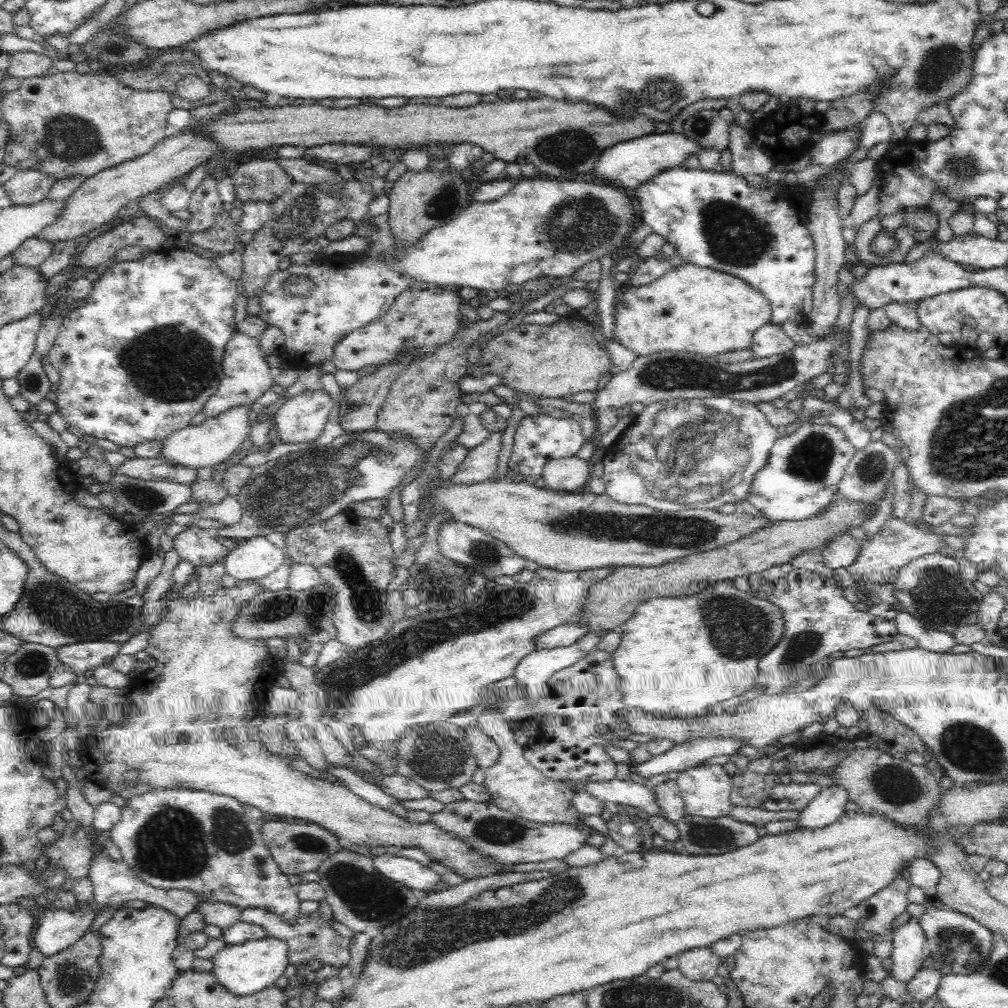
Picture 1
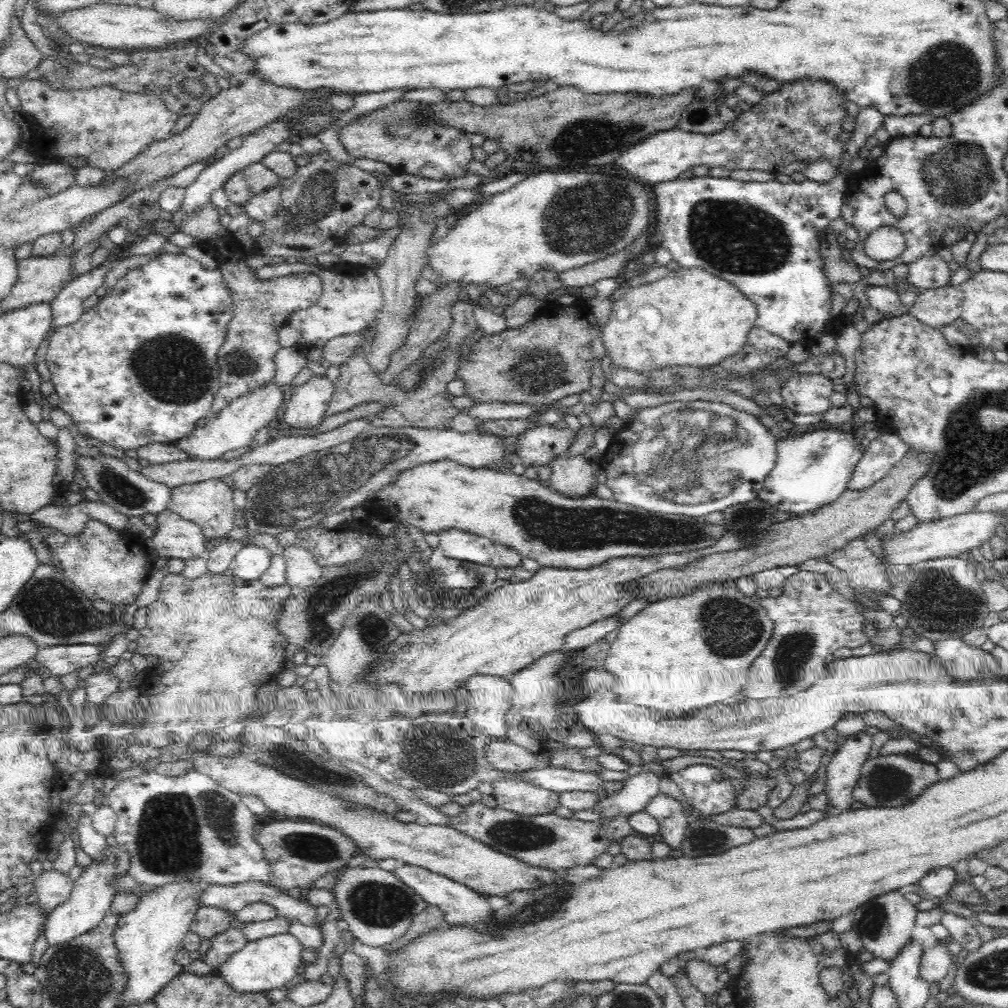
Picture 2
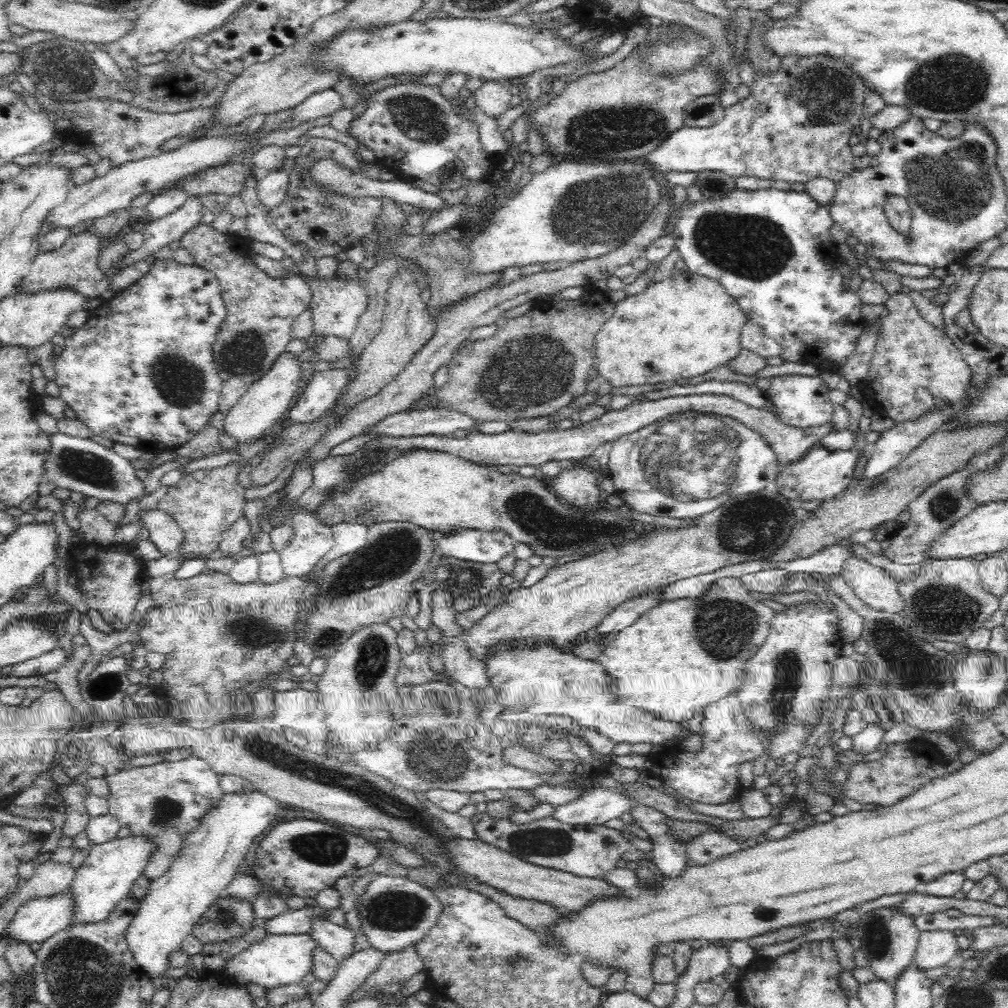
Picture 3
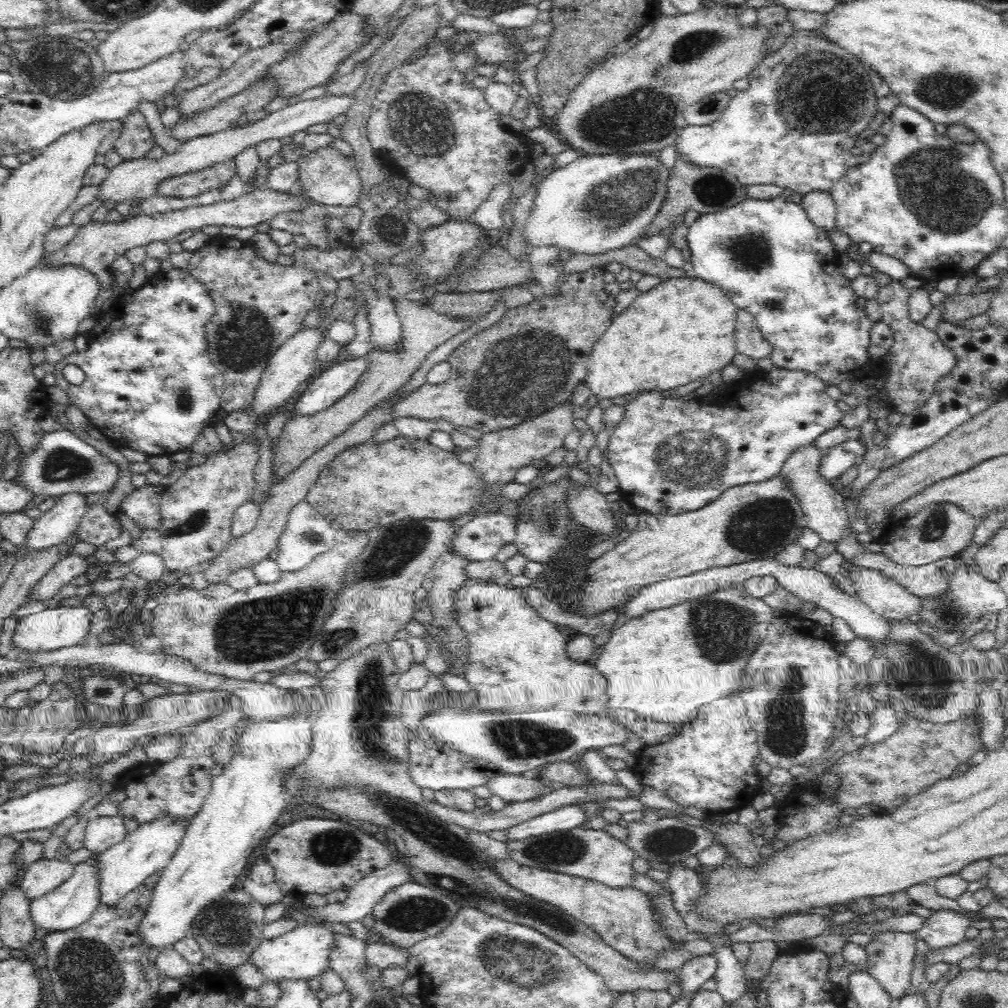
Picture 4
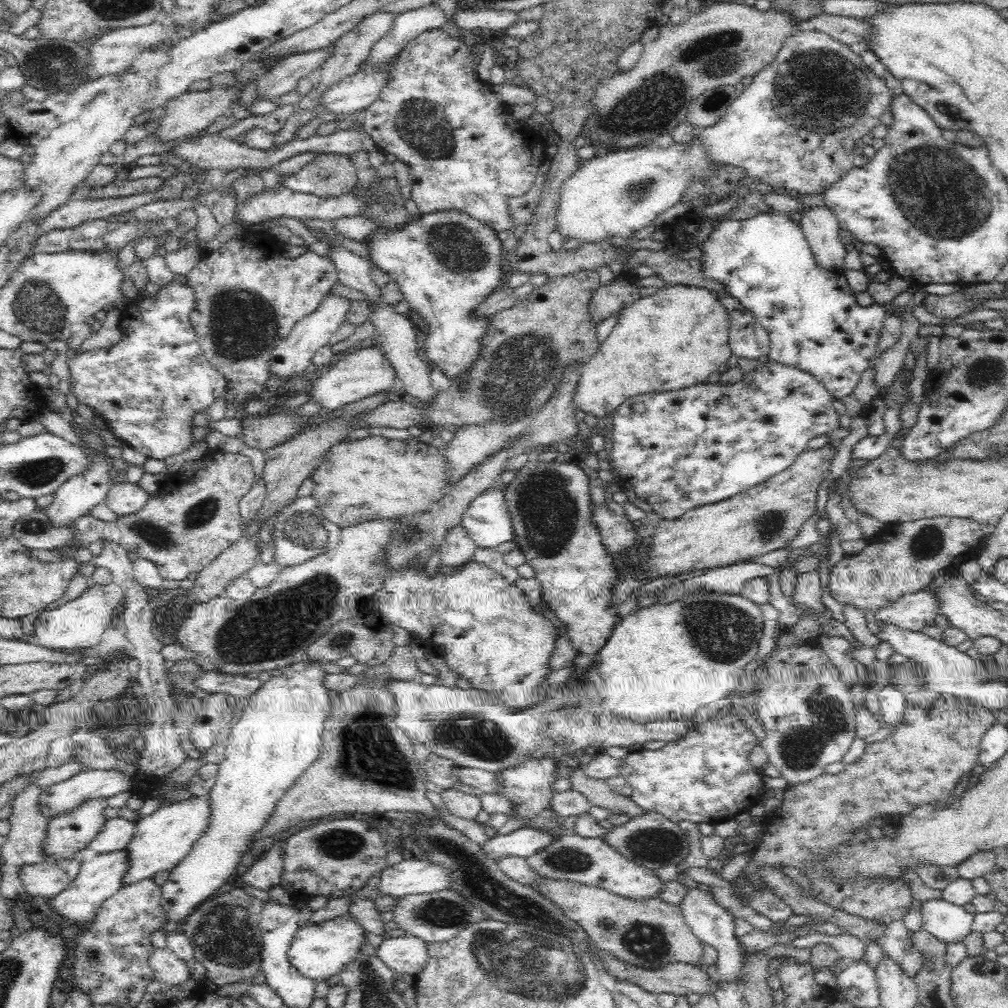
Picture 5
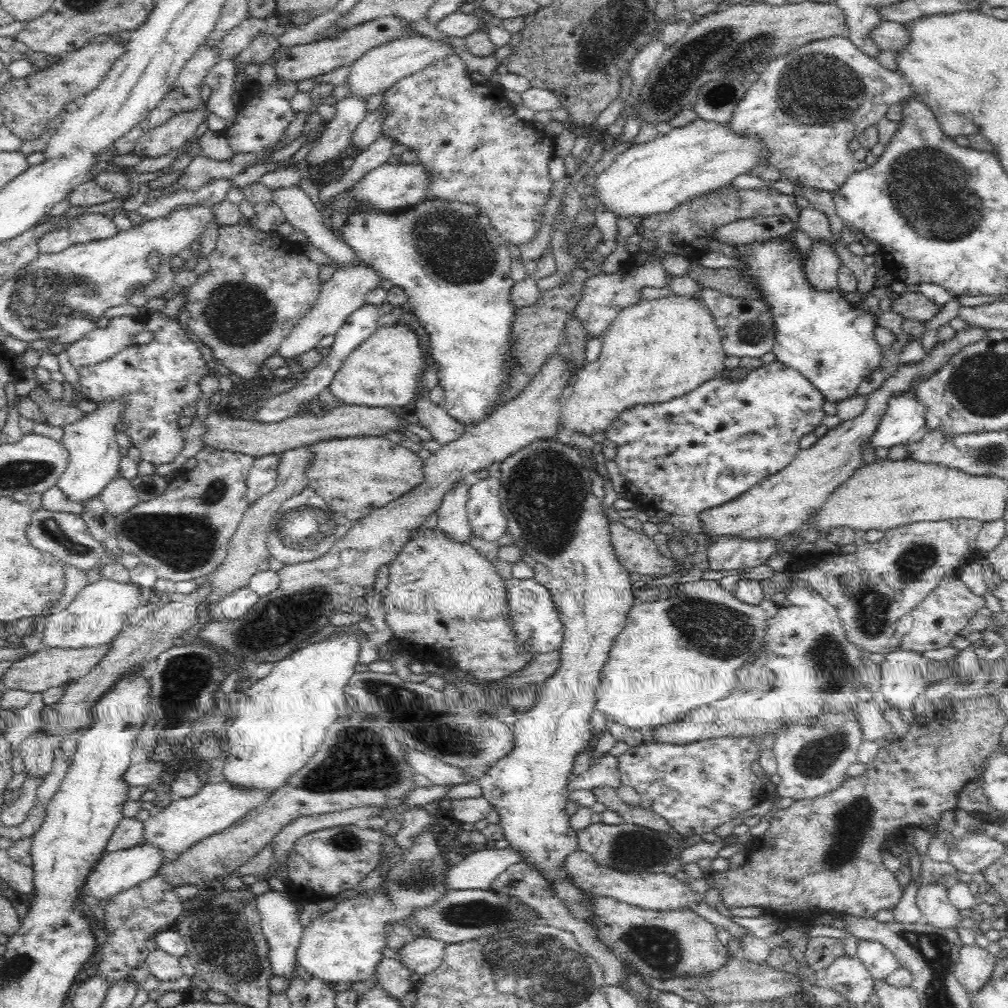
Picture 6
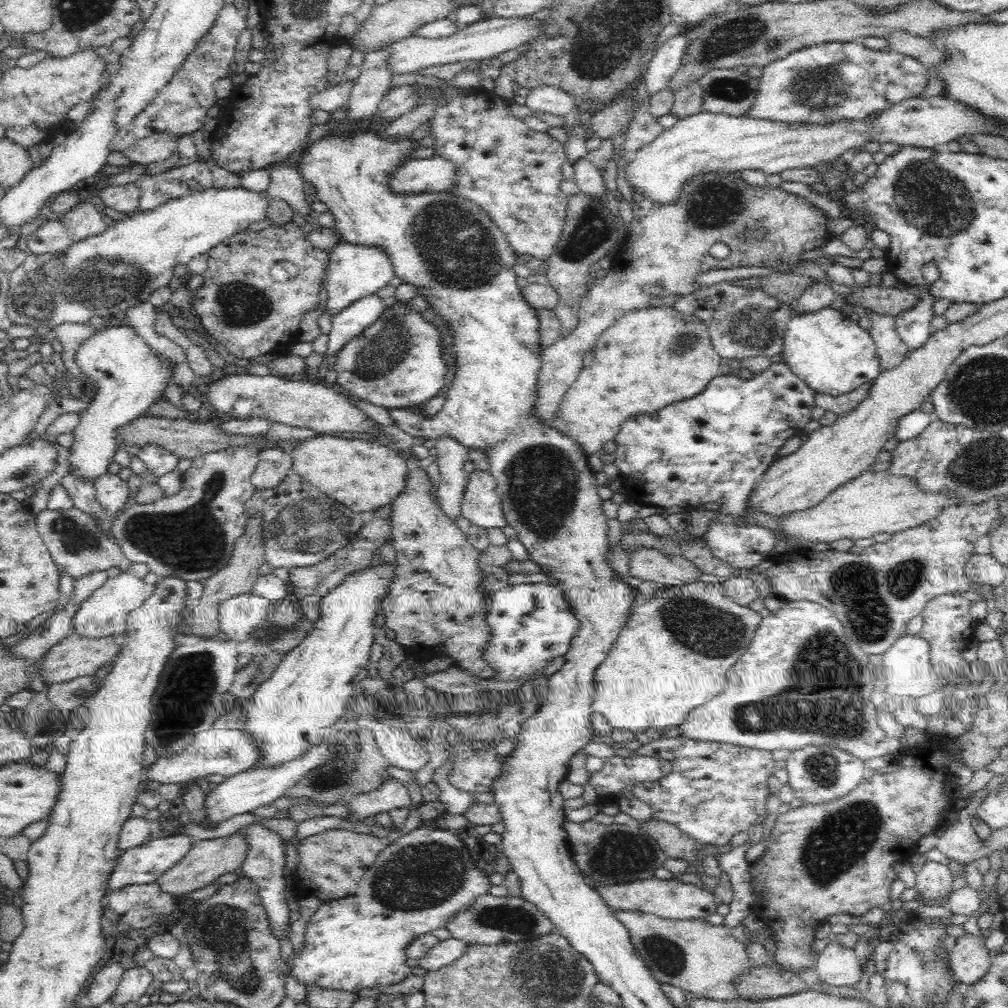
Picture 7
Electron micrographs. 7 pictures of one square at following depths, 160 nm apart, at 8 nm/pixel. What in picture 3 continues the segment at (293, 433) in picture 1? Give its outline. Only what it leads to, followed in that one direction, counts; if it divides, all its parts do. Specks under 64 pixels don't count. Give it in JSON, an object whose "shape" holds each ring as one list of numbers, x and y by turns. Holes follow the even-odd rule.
{"shape":[[334,368,314,372,300,398,290,409,292,423,314,423,333,405,349,382,350,369]]}

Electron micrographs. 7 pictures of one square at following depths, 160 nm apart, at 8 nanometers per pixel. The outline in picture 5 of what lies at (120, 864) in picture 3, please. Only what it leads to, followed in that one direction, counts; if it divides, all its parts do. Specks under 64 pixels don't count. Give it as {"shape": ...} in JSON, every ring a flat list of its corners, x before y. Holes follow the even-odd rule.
{"shape":[[210,794,196,796,186,801,164,804,152,815,146,815,135,824,132,840,125,851,131,860,123,884,132,884,153,878,159,872,173,869,190,852,195,842,207,831,212,814]]}

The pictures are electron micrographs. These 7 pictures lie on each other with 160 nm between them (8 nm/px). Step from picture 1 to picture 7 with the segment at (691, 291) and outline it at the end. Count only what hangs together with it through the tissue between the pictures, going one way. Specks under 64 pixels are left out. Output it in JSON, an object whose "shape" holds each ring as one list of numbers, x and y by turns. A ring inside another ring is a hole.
{"shape":[[649,307,624,314,599,336,593,353,593,363,583,367,557,411,568,428,568,436,581,446,587,456,602,452,604,444,615,440,622,423,630,417,655,413,669,404,699,395,720,374,721,356,713,348,707,327,694,316,681,314,672,307]]}

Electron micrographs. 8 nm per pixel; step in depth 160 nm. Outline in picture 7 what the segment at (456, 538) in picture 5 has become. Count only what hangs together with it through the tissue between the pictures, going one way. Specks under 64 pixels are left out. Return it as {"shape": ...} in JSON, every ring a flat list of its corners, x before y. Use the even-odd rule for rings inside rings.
{"shape":[[448,437,436,439,435,448,438,451,437,464,440,472,436,495,444,514,456,521,456,518,461,516,460,504,467,480,467,472,463,468,464,463,467,462,469,450]]}

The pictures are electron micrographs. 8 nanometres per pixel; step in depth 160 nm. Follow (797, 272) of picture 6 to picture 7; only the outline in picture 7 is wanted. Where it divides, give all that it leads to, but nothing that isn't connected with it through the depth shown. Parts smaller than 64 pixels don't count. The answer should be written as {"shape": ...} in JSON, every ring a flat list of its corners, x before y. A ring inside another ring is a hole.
{"shape":[[830,306,820,312,802,314,802,316,797,316,797,313,793,312,785,332,785,343,781,353,784,356,784,362,789,364,791,371,799,376,800,380,803,380,815,392,828,396,848,394,862,384,872,382,882,371,870,333,858,326,855,317,843,315]]}

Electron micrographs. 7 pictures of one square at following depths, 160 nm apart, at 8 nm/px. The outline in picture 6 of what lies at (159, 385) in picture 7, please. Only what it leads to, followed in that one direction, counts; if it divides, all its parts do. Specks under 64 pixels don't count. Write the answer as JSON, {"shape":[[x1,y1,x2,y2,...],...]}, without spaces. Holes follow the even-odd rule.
{"shape":[[128,316,112,318,106,328,98,327,80,340,64,342,62,345,68,352,72,366,79,371,81,368,103,363,124,349,138,345,135,336,142,332,138,323],[123,398,104,400,96,403,92,412,83,414,75,423,63,427,62,442,67,448,68,465,57,485,70,500,82,503,90,496,97,496,112,478,118,476,121,457,115,433,116,425,123,421,126,407]]}

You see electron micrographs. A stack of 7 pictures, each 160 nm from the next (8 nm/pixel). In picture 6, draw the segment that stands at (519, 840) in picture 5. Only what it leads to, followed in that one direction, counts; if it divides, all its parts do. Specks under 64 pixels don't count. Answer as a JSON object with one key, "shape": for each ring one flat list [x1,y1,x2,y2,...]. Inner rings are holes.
{"shape":[[492,845,473,847,464,852,464,860,447,870,444,878,451,890,488,891,498,875,517,862,520,862,520,855,512,847,505,850,498,850]]}

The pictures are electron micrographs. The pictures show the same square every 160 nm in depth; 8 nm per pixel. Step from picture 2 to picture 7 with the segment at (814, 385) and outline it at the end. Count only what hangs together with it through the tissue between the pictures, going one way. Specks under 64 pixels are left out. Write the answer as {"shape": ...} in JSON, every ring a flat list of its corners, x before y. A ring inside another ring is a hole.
{"shape":[[772,363,767,369,764,369,761,373,757,373,754,378,743,379,739,376,733,376,731,374,715,376,708,386,696,396,692,398,669,404,655,413,639,414,630,417,625,423,622,423,620,432,615,436,616,441,616,460,613,463,620,469,620,479,623,482,625,488,625,496,628,503,654,506,659,509,670,508,671,506,682,506,686,509,696,508,696,506,704,506,708,502,720,502,718,509,719,515,713,520,713,523,709,526,705,532,705,539,707,540,707,547,711,550,711,553,716,558,727,562,730,566,736,568,747,568,752,570,754,566,762,562,762,560,772,559,770,550,774,548,774,535,770,530,764,530,762,528,754,528,750,530,743,530,735,524,735,520,740,517,746,516,749,511,749,500,753,493,754,486,758,483,762,477,763,472,768,468,773,459,777,458,777,452,782,448,782,445,794,434,802,432,804,426,811,421,812,408,814,408,815,390,812,390,803,380,799,379,795,373,791,371,789,364]]}

